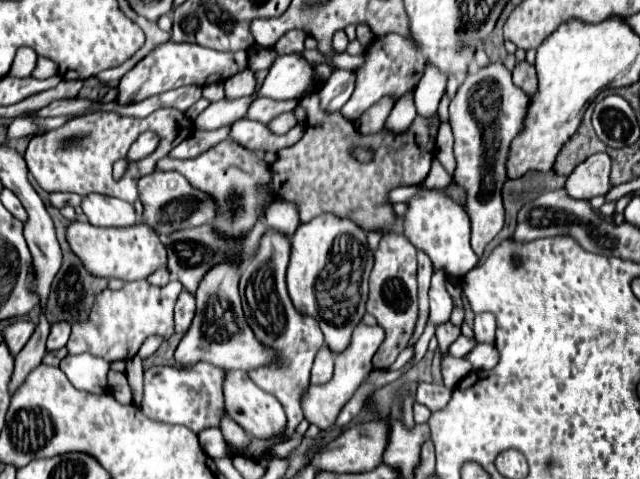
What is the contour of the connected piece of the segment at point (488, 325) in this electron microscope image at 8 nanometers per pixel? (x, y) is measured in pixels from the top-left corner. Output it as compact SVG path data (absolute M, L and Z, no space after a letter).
M491 312L475 314L473 332L475 332L477 342L493 342L495 340L495 328L497 328L495 314L491 314Z

